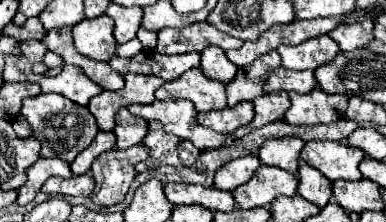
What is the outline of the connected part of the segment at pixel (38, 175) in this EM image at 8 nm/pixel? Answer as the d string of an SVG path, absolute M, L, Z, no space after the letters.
M38 158L28 170L28 180L26 184L18 190L18 204L28 204L34 200L34 196L40 192L42 184L52 178L52 176L60 176L60 178L70 178L72 170L70 164L64 160L56 160L56 158Z

